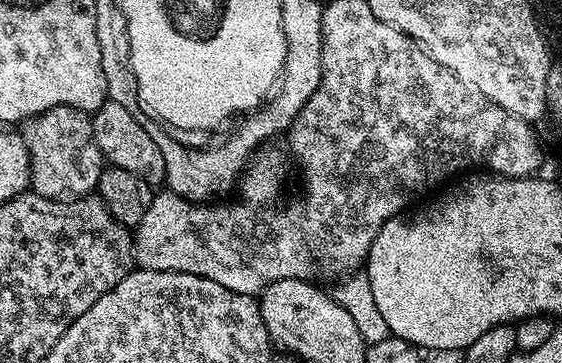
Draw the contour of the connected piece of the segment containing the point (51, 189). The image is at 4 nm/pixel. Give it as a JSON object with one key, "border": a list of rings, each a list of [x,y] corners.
{"border":[[[72,107],[43,111],[23,124],[24,144],[32,166],[31,190],[47,199],[71,201],[91,196],[96,191],[106,160],[94,141],[92,120]]]}

